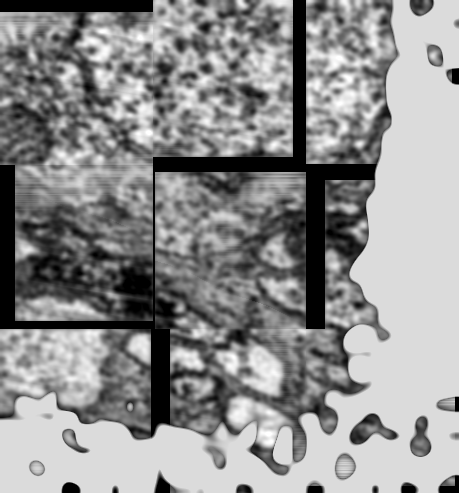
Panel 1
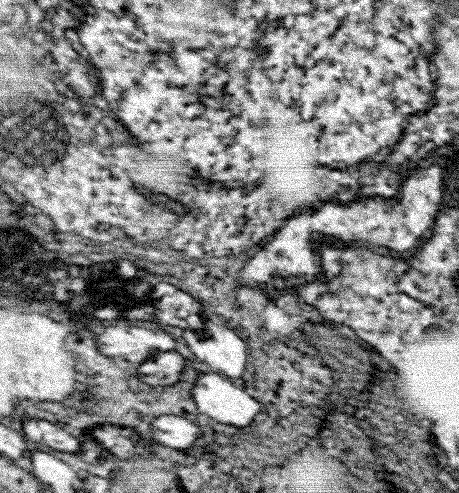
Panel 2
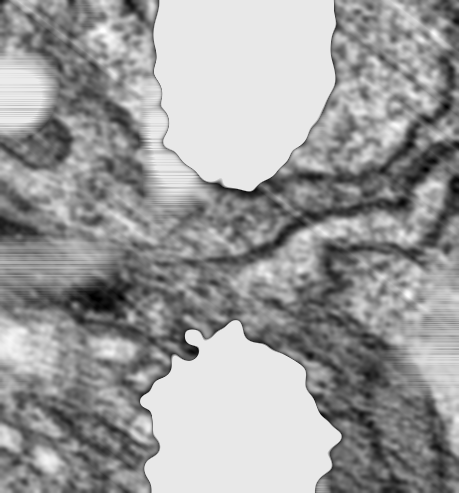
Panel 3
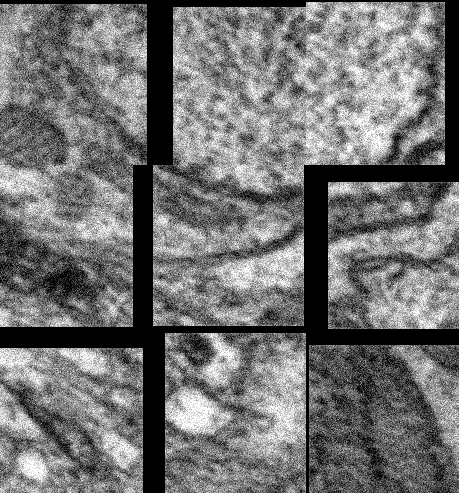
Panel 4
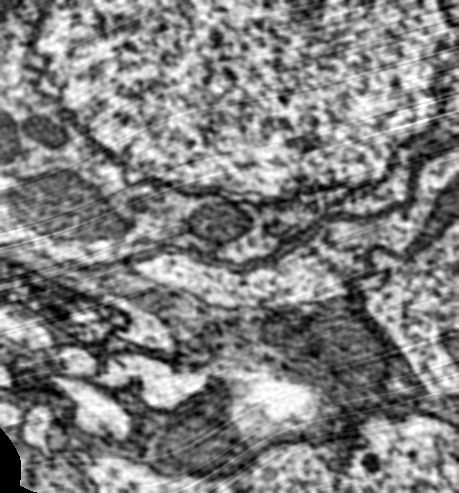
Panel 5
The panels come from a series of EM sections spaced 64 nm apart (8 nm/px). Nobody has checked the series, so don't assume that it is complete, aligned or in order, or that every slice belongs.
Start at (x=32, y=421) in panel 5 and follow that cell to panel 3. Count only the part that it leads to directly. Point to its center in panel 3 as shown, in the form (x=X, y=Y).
(x=46, y=460)

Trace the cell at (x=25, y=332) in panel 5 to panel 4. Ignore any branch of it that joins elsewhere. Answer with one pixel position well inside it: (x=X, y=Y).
(x=87, y=360)

